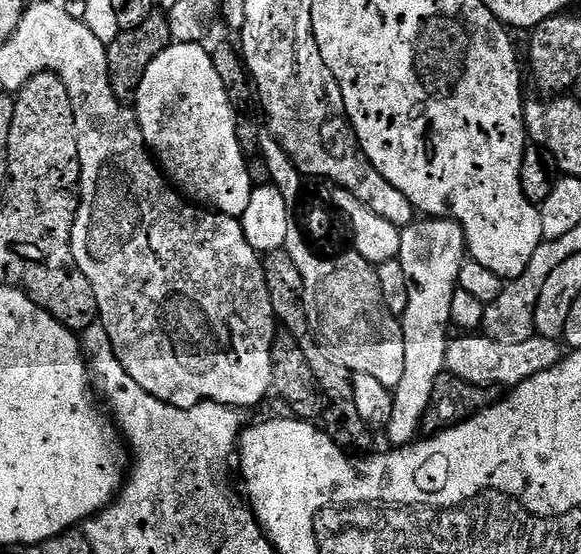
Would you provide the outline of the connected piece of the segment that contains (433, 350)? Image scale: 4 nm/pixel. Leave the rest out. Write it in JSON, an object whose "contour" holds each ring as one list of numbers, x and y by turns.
{"contour":[[419,219,401,232,398,260,409,287,409,299,401,309,405,339,405,375,393,391,393,419,389,419,385,436,395,447,407,447,420,436,423,416,432,408,431,400,437,379,447,367,447,328,452,328,450,312,453,295,459,288,459,272,468,260,467,236,463,228,450,219]]}

